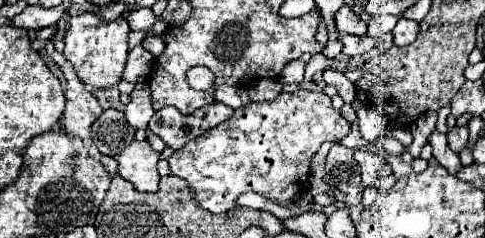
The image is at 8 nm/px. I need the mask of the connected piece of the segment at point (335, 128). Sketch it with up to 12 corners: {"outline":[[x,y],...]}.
{"outline":[[324,92],[238,108],[168,164],[212,214],[286,206],[350,124]]}

